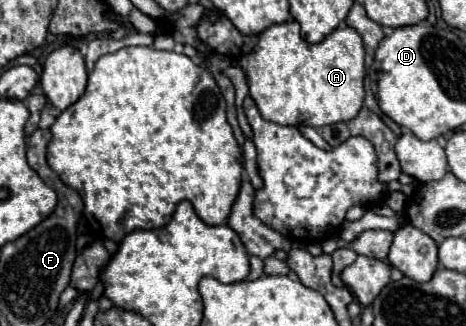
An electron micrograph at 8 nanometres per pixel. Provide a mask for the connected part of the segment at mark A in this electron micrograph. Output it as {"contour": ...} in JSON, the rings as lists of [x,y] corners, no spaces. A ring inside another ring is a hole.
{"contour":[[[287,21],[279,25],[267,27],[261,35],[253,51],[247,55],[247,69],[245,69],[249,95],[257,103],[257,109],[263,119],[279,123],[279,125],[311,125],[311,127],[325,127],[341,121],[353,119],[365,99],[365,49],[361,35],[351,27],[337,27],[329,37],[321,43],[311,45],[299,35],[299,23]]]}

